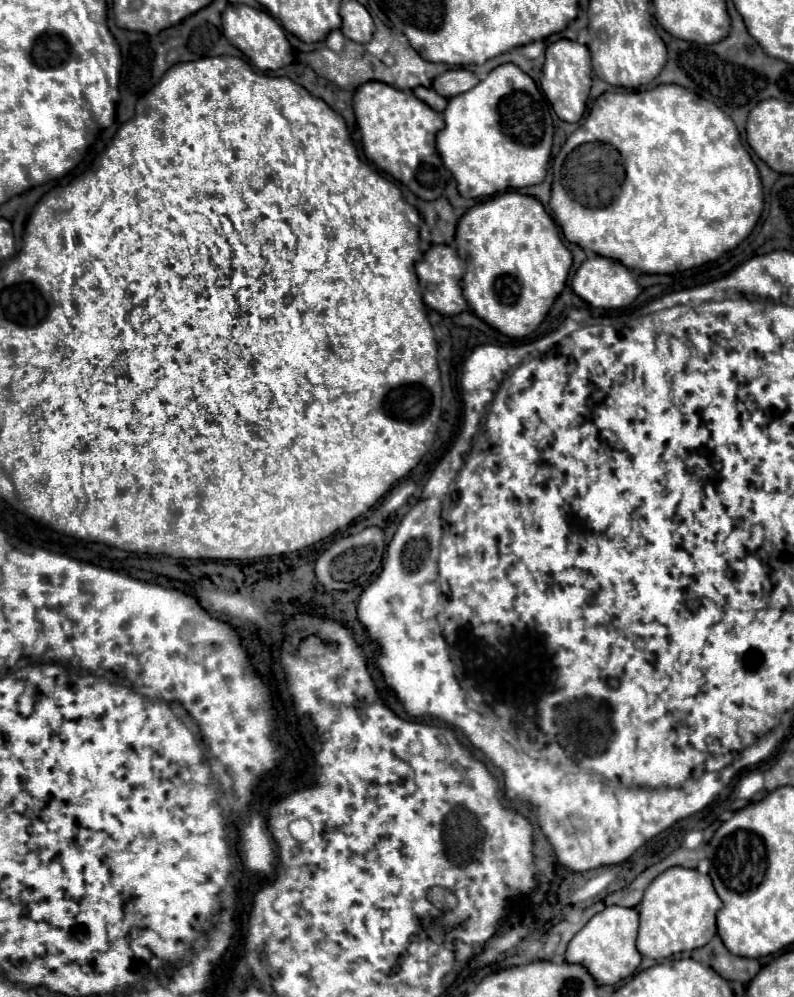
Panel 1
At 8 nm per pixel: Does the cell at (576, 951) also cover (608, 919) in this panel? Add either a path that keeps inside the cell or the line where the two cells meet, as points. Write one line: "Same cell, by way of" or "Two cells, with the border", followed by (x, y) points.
Same cell, by way of (597, 924)

